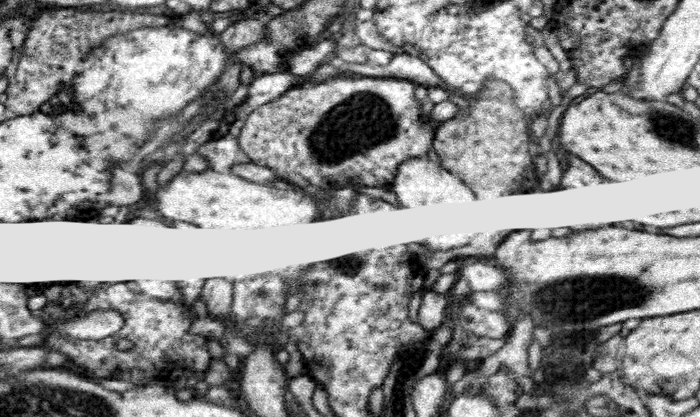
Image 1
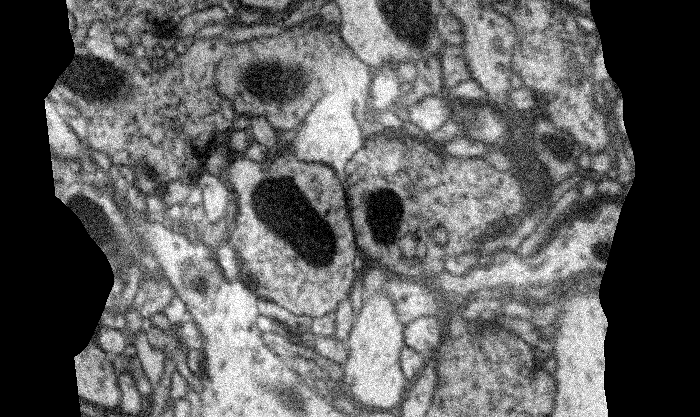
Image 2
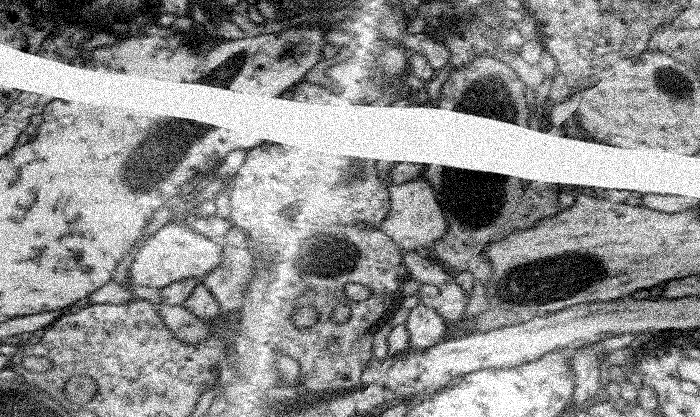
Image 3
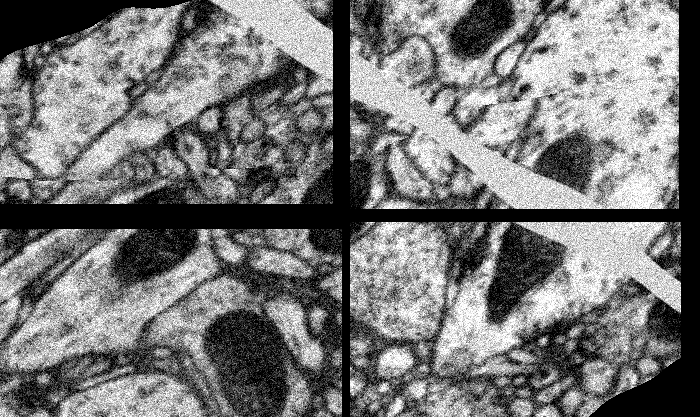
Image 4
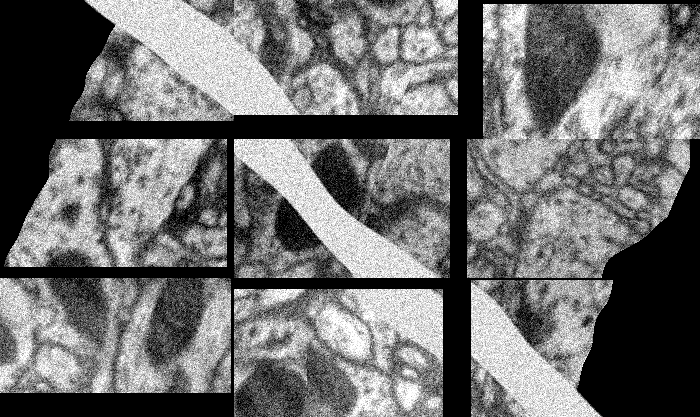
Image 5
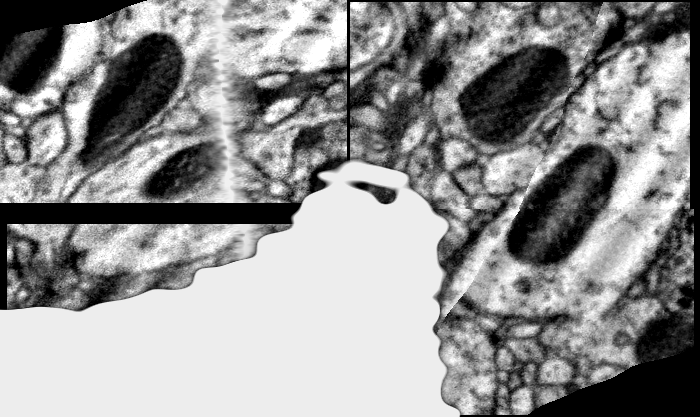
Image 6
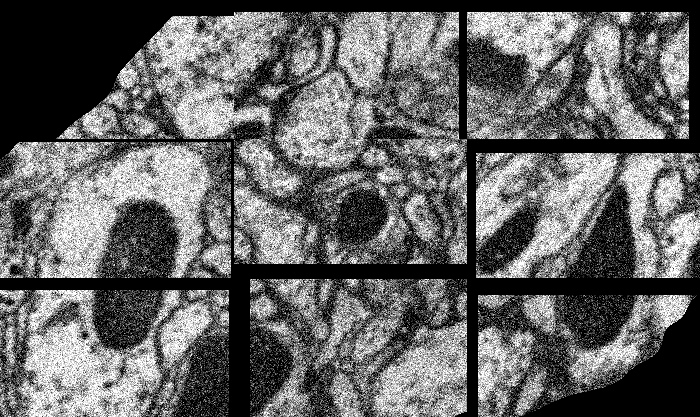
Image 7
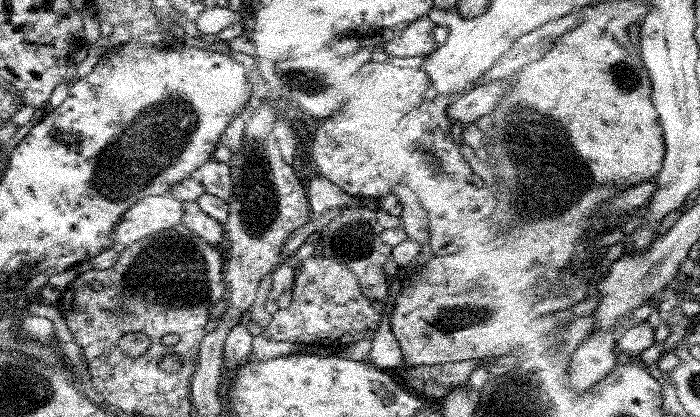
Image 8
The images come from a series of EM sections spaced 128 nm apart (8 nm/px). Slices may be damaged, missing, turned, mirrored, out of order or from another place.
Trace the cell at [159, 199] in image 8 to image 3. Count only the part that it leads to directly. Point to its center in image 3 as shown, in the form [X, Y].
[171, 255]

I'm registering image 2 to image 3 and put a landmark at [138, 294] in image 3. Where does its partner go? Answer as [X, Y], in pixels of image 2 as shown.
[408, 397]

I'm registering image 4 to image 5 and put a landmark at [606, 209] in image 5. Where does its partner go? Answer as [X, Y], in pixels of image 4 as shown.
[516, 414]

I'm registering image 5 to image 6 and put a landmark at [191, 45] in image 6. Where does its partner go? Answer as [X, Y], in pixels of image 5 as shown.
[80, 231]

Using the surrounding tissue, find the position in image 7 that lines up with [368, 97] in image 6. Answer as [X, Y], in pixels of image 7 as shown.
[374, 333]

